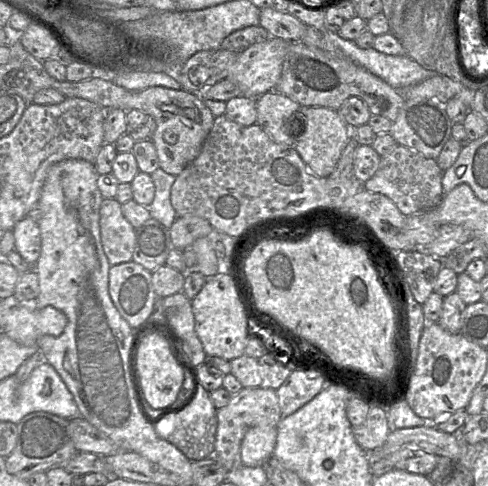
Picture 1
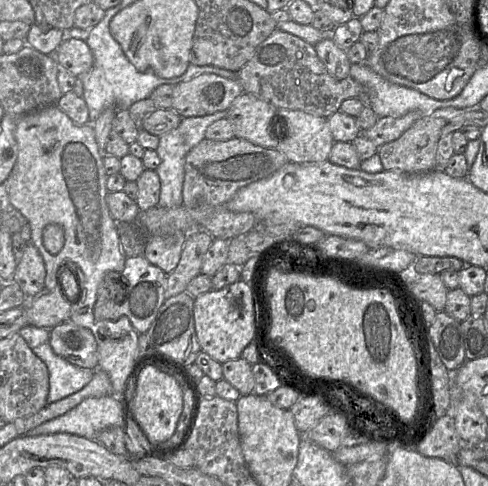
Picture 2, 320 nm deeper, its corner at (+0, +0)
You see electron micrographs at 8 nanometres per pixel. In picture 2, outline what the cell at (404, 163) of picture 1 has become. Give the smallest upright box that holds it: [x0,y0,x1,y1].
[378,107,466,173]

